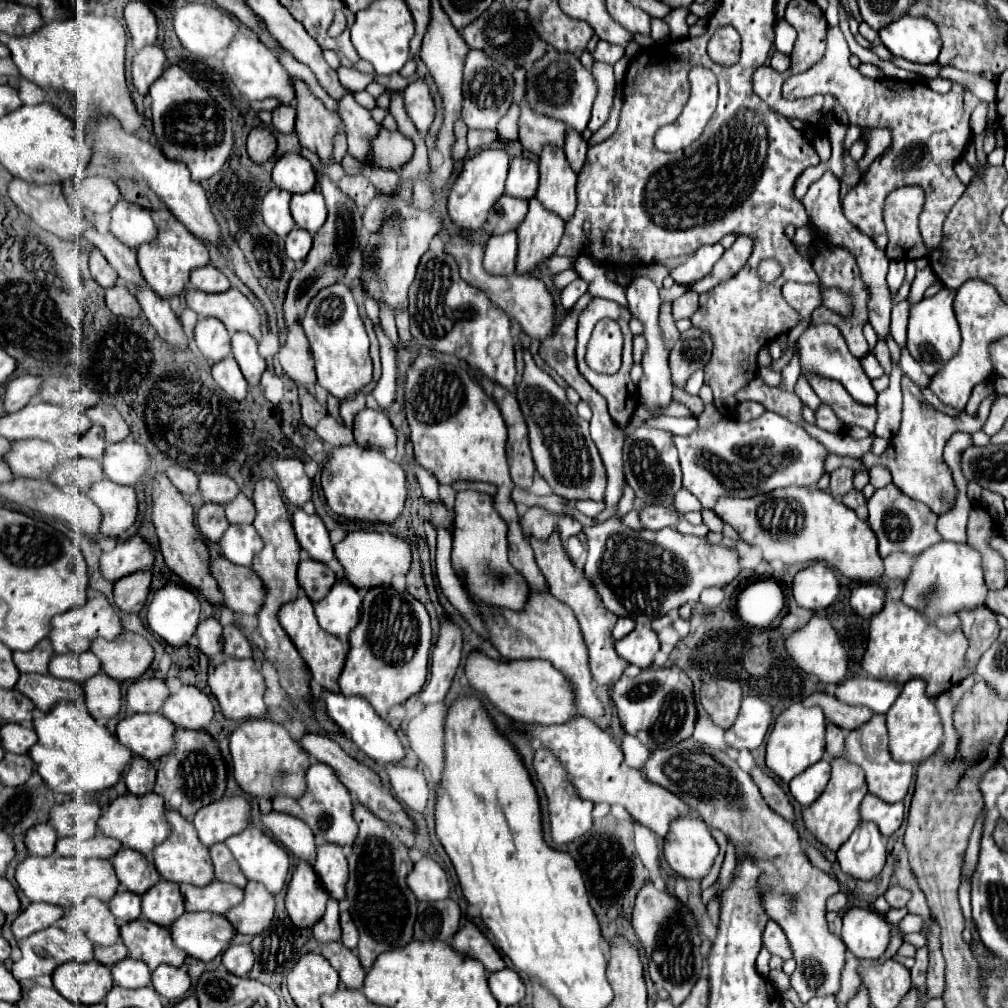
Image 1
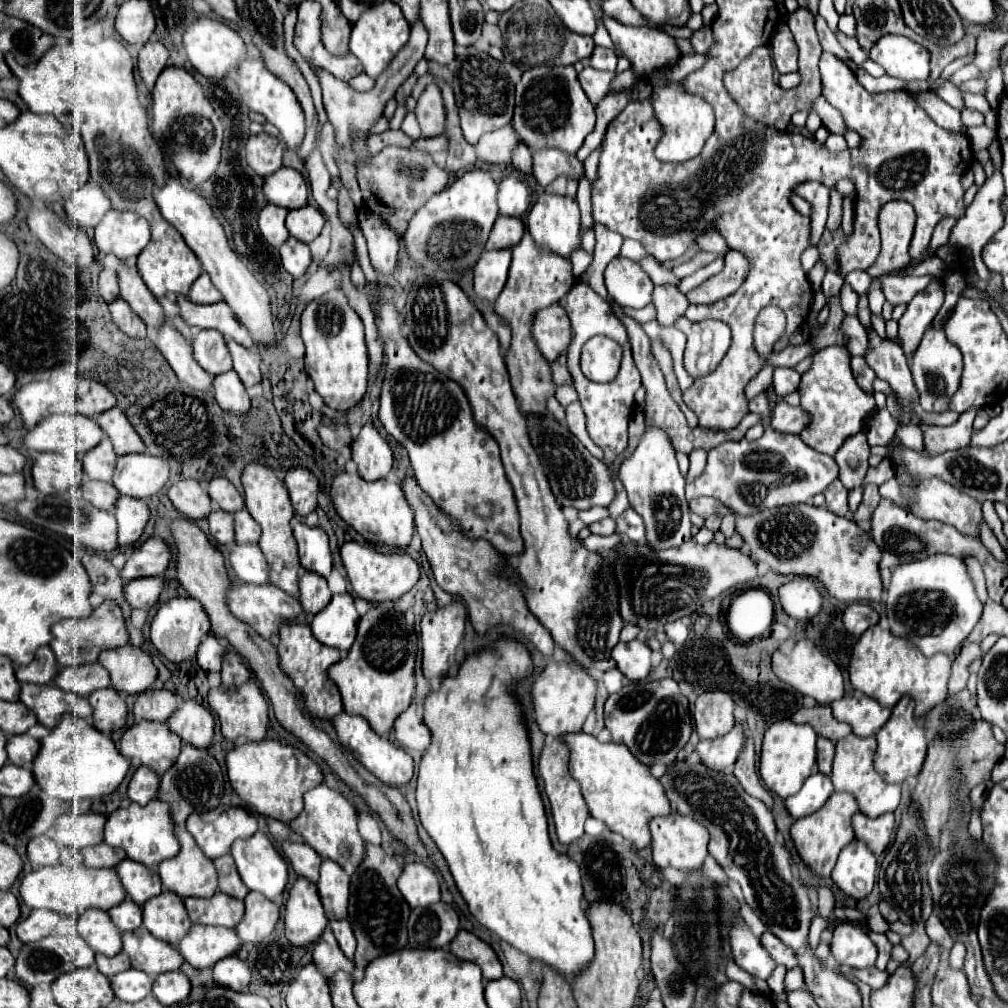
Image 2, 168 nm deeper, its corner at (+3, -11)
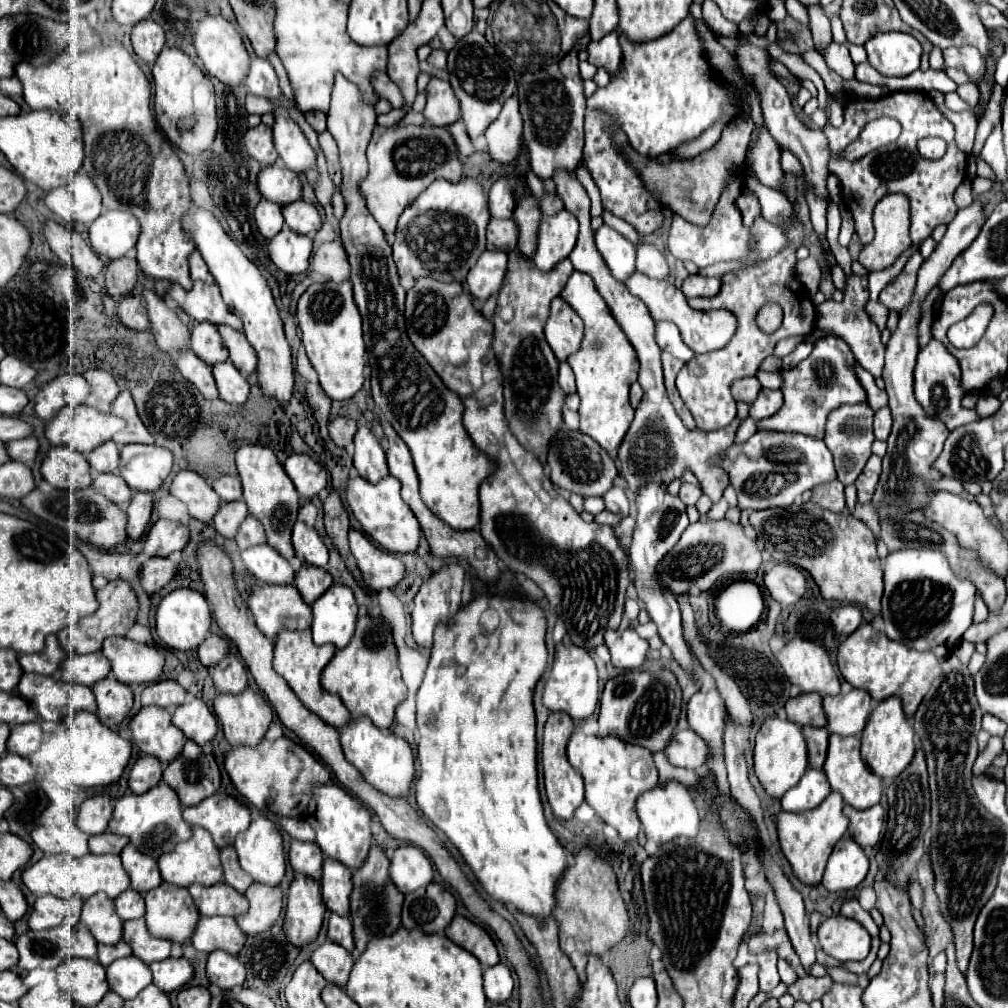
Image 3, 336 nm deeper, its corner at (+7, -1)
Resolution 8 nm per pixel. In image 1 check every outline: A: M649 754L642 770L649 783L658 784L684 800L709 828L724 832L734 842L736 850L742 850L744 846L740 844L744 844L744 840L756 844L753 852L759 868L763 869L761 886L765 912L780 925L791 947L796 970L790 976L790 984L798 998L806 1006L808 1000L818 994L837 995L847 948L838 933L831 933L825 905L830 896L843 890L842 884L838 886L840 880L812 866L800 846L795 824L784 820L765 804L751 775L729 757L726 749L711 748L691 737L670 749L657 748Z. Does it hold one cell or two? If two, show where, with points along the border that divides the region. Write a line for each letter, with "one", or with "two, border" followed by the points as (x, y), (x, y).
A: one

